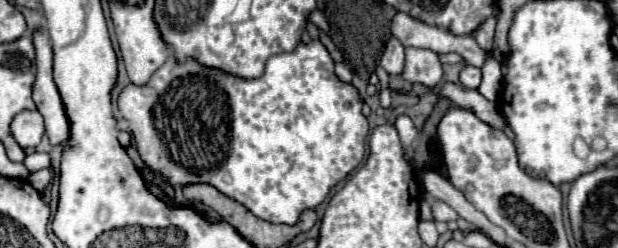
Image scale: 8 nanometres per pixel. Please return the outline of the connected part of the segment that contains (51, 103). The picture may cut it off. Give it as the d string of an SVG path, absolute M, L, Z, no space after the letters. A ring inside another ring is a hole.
M36 29L32 33L36 47L36 83L34 83L34 103L44 117L46 135L50 145L60 145L68 139L68 119L64 117L64 105L60 101L58 89L52 79L52 45L46 33Z

